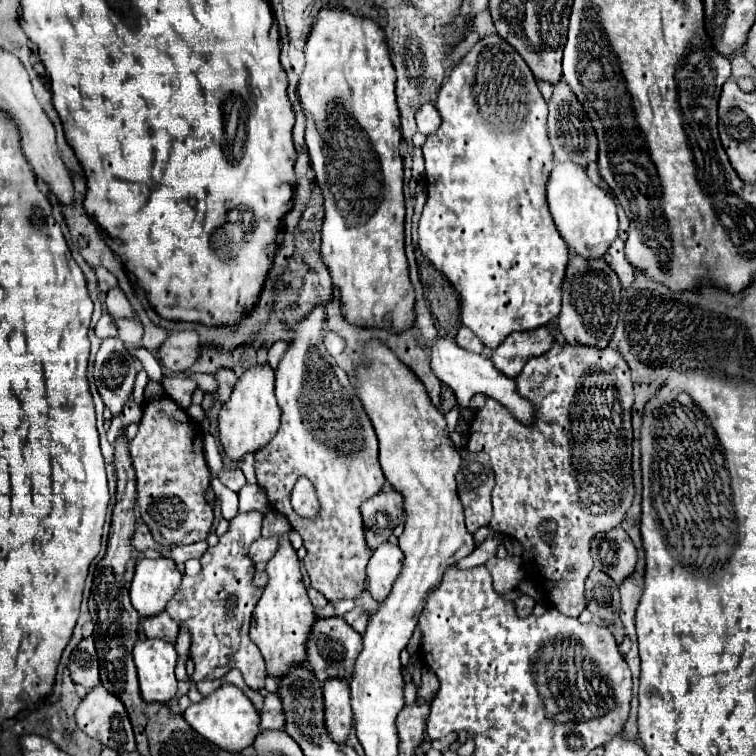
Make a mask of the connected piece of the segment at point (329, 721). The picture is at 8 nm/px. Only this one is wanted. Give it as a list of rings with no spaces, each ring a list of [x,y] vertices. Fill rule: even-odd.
[[[328,680],[322,688],[324,694],[324,716],[330,738],[338,744],[346,744],[352,728],[350,688],[344,680]]]

